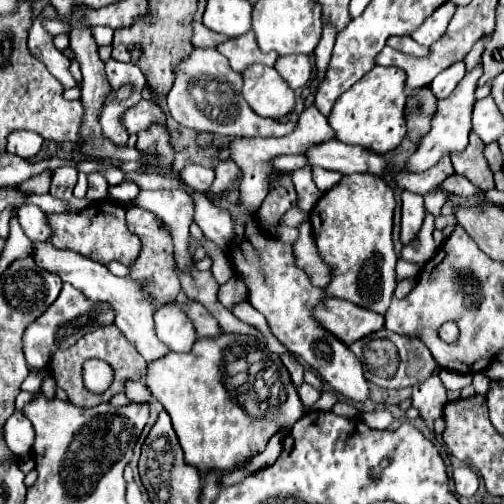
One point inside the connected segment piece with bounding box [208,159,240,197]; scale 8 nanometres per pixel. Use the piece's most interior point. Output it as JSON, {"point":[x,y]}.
{"point":[226,172]}

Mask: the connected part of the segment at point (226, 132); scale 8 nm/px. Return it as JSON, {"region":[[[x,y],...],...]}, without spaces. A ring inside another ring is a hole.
{"region":[[[194,47],[190,55],[180,59],[174,73],[174,85],[166,97],[168,111],[180,125],[188,129],[212,131],[224,137],[284,137],[296,129],[294,121],[288,121],[288,125],[284,125],[280,121],[256,115],[240,93],[242,75],[232,71],[226,57],[220,55],[216,49]],[[202,79],[214,79],[214,85],[198,85]],[[216,81],[222,81],[224,87],[216,87]]]}

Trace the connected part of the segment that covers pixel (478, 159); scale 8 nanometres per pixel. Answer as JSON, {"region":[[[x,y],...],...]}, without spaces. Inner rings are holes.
{"region":[[[470,131],[468,147],[460,153],[450,153],[454,171],[464,175],[480,191],[494,189],[494,173],[490,171],[490,165],[484,157],[484,147],[484,141],[480,141],[480,137],[474,131]]]}

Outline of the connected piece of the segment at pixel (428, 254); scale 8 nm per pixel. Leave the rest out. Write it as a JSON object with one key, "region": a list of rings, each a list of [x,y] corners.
{"region":[[[426,213],[424,223],[416,235],[416,239],[410,245],[402,247],[402,259],[410,261],[410,263],[426,263],[432,259],[432,255],[436,253],[436,243],[432,239],[432,231],[434,231],[434,215]]]}

